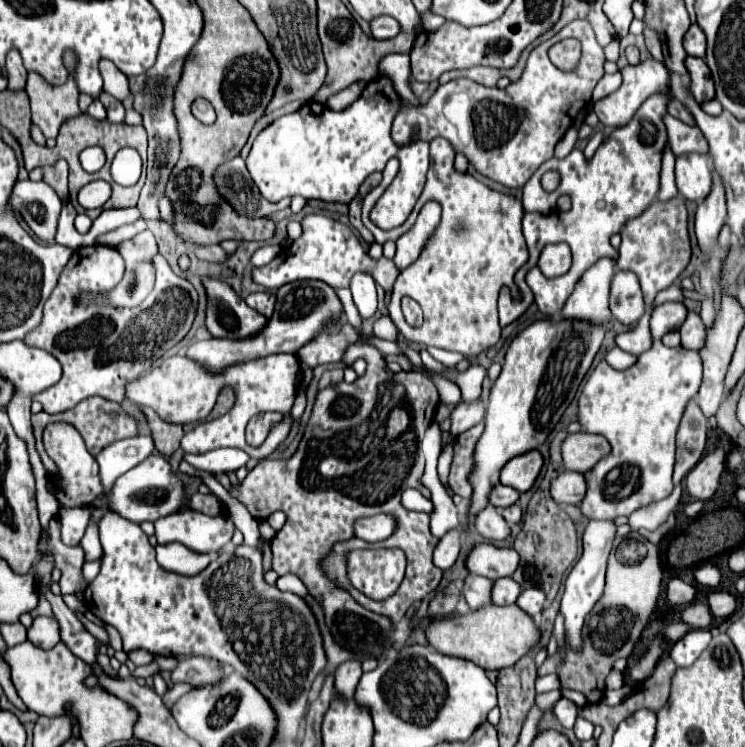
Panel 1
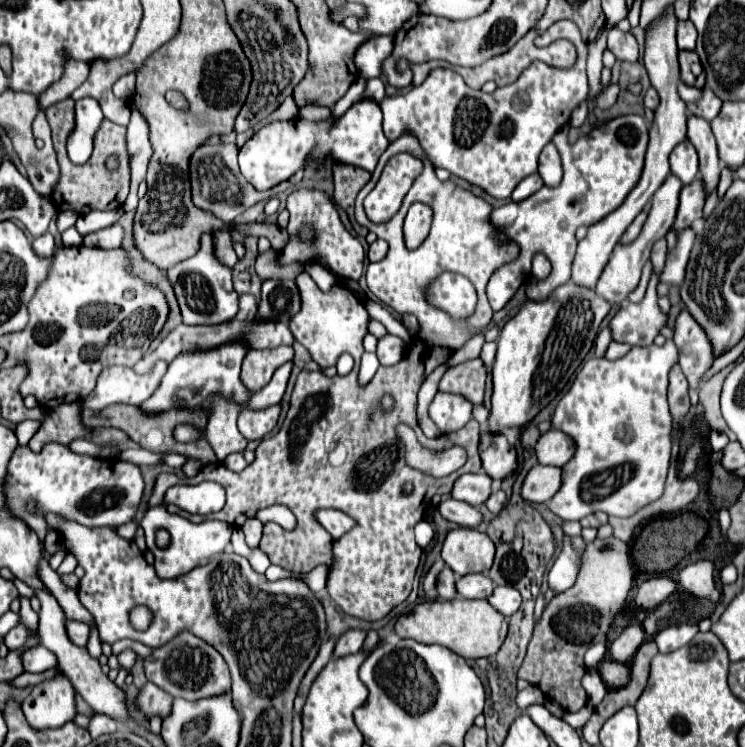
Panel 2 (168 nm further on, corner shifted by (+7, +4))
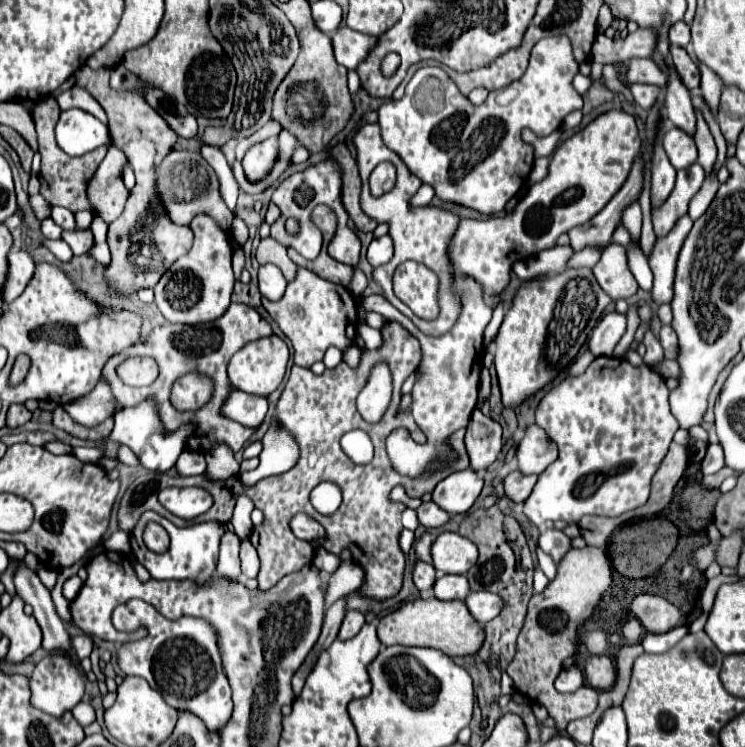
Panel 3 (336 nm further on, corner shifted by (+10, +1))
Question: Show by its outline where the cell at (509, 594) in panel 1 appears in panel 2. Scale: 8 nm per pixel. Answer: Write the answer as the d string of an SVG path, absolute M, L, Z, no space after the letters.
M469 574L469 576L459 576L455 580L457 594L463 598L487 598L493 592L491 580L487 580L485 574Z

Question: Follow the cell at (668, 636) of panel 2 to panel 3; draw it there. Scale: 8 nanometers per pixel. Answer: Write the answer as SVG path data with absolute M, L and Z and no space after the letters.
M674 627L668 633L646 633L642 639L642 647L646 653L664 653L670 651L686 633L688 627Z

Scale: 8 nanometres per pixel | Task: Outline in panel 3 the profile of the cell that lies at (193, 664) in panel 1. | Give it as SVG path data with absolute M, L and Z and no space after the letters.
M132 599L112 613L116 629L144 627L148 637L142 641L124 643L118 647L118 665L126 675L138 675L156 689L174 709L190 711L200 717L210 731L220 731L232 713L232 695L228 679L222 671L218 637L206 621L196 617L180 617L178 621L164 619L152 605Z

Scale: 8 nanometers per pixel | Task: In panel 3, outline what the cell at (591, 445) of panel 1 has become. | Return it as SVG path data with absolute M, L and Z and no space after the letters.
M530 425L526 429L524 439L518 445L518 469L524 475L540 475L550 463L556 461L558 457L558 447L556 443L538 427Z

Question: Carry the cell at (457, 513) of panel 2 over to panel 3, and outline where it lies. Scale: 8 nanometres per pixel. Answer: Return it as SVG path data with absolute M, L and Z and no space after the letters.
M428 501L428 503L422 503L418 507L418 519L426 529L430 529L430 527L446 525L452 519L452 515L444 513L444 509L440 509L440 507L436 507L436 503Z

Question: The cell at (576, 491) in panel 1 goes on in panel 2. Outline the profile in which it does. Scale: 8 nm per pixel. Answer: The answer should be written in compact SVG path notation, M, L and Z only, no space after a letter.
M533 466L521 486L521 496L527 502L547 502L561 484L559 468L555 466Z

